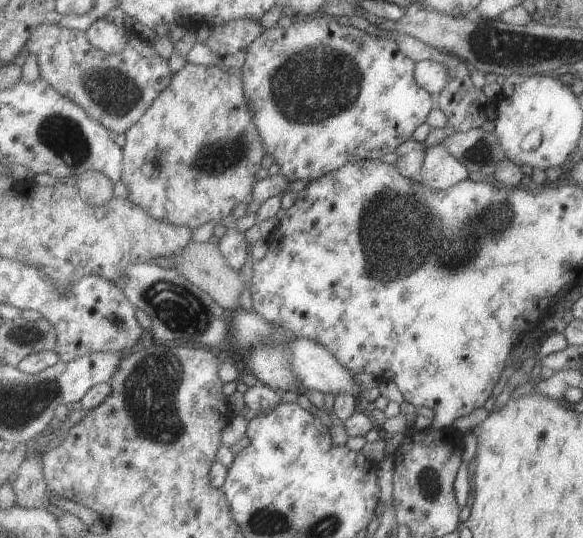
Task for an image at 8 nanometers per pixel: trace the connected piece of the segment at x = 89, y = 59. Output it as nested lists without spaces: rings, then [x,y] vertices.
[[[41,23],[27,41],[26,54],[37,57],[38,73],[59,94],[81,105],[89,117],[109,127],[112,134],[125,134],[154,106],[156,96],[172,83],[175,74],[169,61],[155,52],[152,42],[132,32],[124,51],[109,54],[92,45],[87,31]]]

